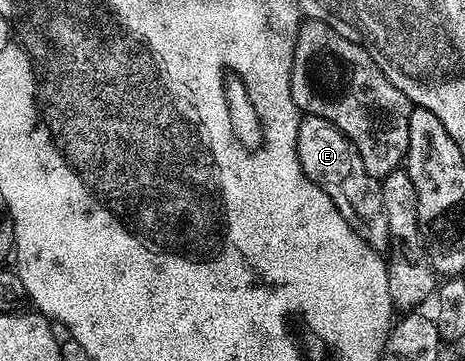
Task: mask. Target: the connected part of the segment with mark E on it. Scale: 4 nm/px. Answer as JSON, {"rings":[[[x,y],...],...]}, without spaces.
{"rings":[[[305,114],[297,135],[297,153],[305,176],[332,198],[339,214],[349,220],[374,250],[384,253],[389,246],[389,231],[387,214],[383,210],[381,180],[367,174],[367,166],[363,166],[363,158],[359,158],[359,150],[355,150],[352,141],[327,118]]]}

